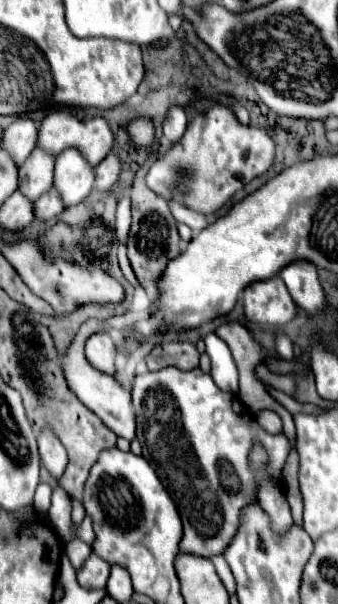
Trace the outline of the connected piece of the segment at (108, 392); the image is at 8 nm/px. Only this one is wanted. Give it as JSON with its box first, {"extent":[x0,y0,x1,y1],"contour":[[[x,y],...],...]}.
{"extent":[61,321,135,441],"contour":[[[87,321],[81,331],[77,333],[73,345],[67,349],[67,353],[61,357],[61,365],[63,365],[63,373],[67,377],[69,387],[73,389],[73,393],[83,401],[83,405],[87,405],[117,437],[123,437],[127,441],[135,439],[135,413],[133,413],[133,405],[131,405],[131,393],[127,389],[123,389],[115,377],[105,375],[97,369],[93,369],[89,365],[89,361],[85,359],[85,341],[89,335],[93,335],[95,331],[99,331],[99,327],[95,325],[95,321]]]}

